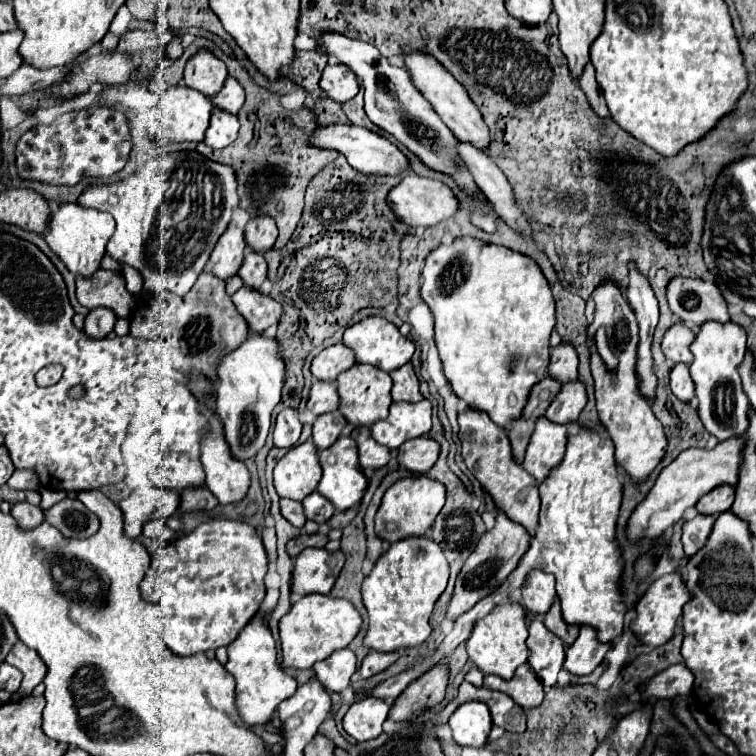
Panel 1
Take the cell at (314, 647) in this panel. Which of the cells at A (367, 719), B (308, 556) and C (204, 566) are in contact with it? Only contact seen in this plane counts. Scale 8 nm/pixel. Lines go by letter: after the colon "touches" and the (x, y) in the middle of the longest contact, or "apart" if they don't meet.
A: apart
B: touches (316, 592)
C: apart

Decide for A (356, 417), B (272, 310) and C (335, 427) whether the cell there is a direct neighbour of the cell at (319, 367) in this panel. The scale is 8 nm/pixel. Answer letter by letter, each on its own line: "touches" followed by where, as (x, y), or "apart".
A: touches (343, 371)
B: apart
C: apart

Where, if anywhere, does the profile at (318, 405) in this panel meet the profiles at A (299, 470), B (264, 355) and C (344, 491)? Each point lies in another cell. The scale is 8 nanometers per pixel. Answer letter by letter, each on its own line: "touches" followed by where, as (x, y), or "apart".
A: apart
B: apart
C: apart

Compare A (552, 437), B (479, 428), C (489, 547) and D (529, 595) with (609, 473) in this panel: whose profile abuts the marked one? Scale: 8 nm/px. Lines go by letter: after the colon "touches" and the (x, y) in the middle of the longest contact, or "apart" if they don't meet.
A: touches (560, 460)
B: touches (539, 509)
C: touches (501, 584)
D: touches (544, 571)

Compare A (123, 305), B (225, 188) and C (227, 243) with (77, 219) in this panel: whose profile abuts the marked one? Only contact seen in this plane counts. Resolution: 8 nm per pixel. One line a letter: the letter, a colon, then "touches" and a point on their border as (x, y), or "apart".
A: touches (90, 275)
B: touches (102, 211)
C: apart

